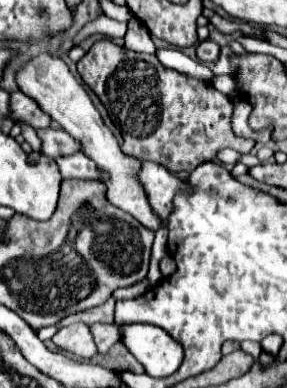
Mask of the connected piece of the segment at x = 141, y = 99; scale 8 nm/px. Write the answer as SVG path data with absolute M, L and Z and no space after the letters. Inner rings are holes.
M98 41L78 61L78 73L120 129L126 155L156 161L172 173L188 173L204 161L214 161L220 149L228 147L246 155L256 145L252 139L240 139L232 133L232 101L228 95L214 91L210 81L162 67L156 55L126 51L112 41Z

